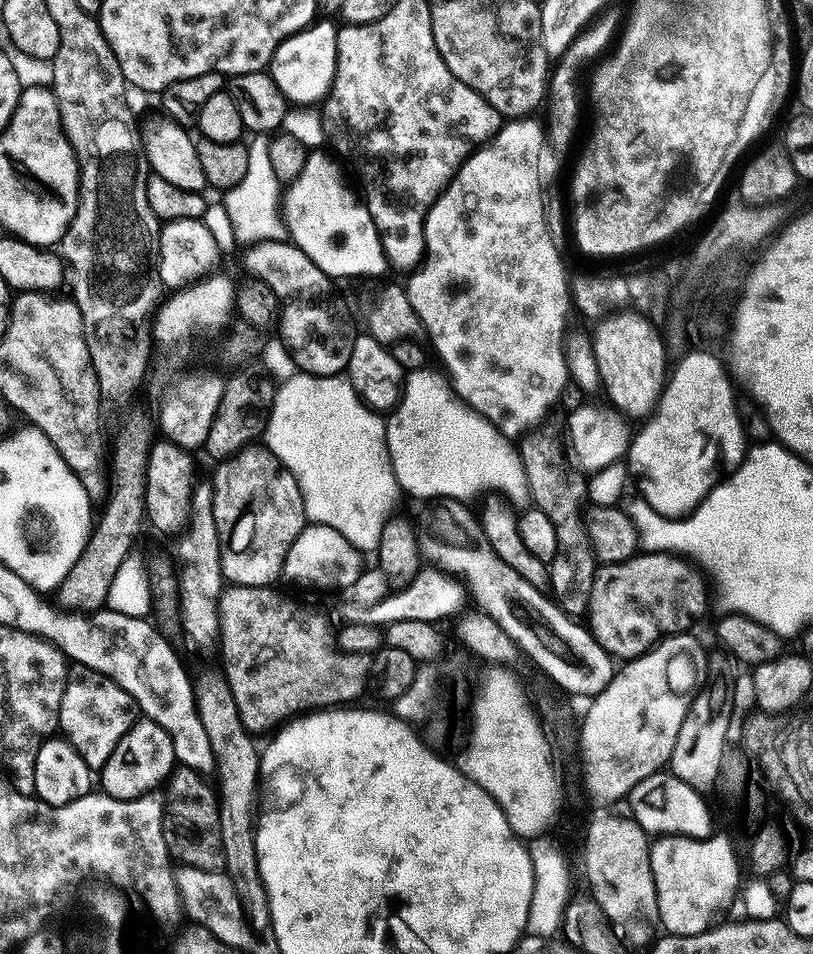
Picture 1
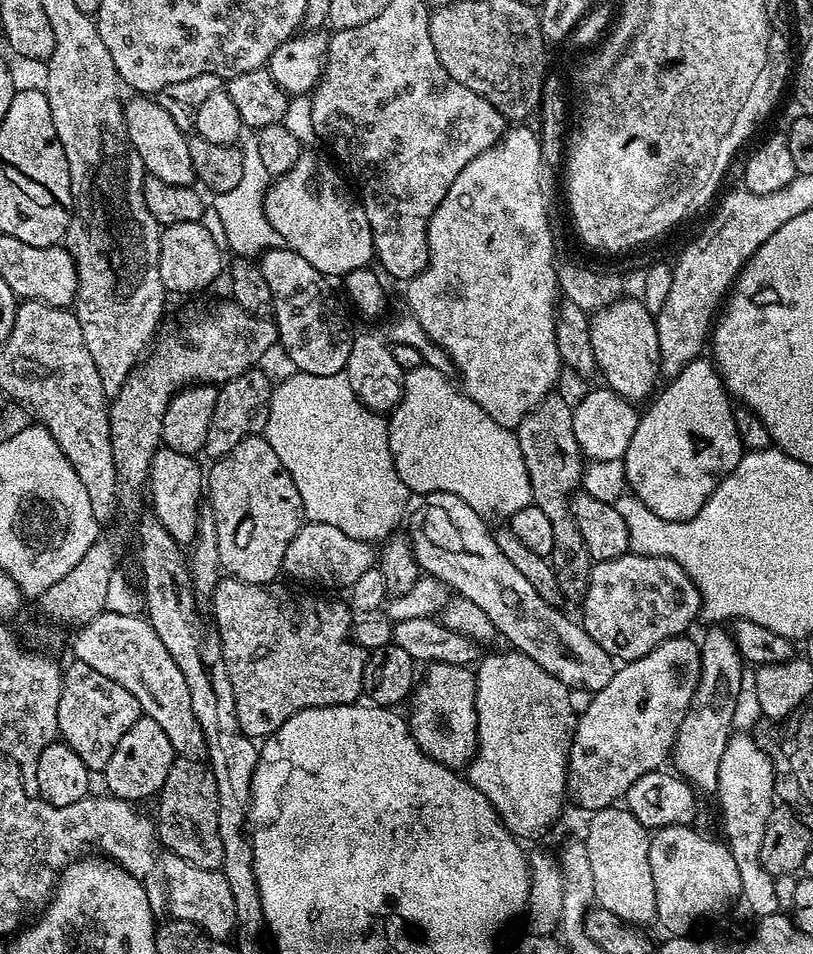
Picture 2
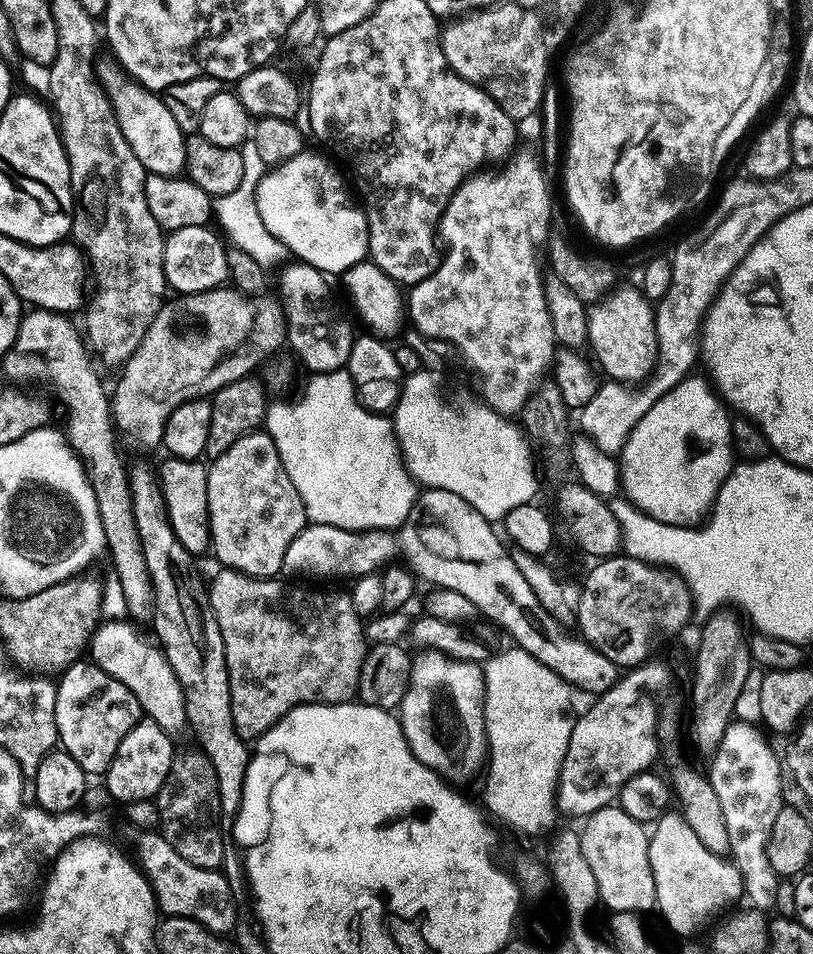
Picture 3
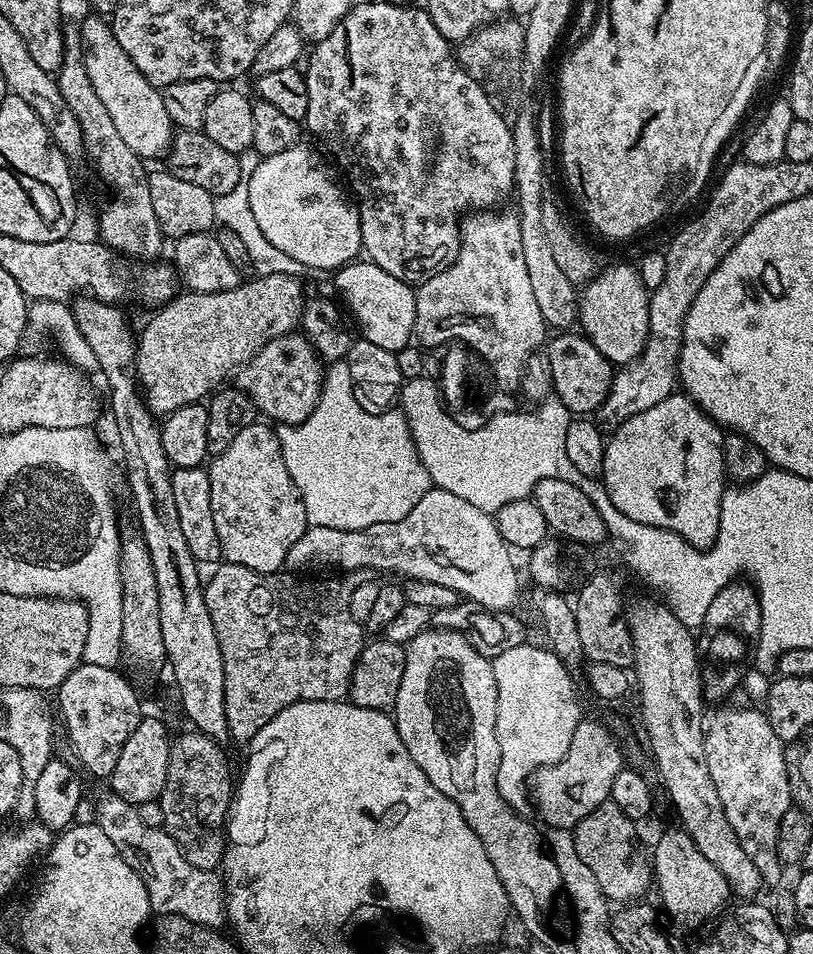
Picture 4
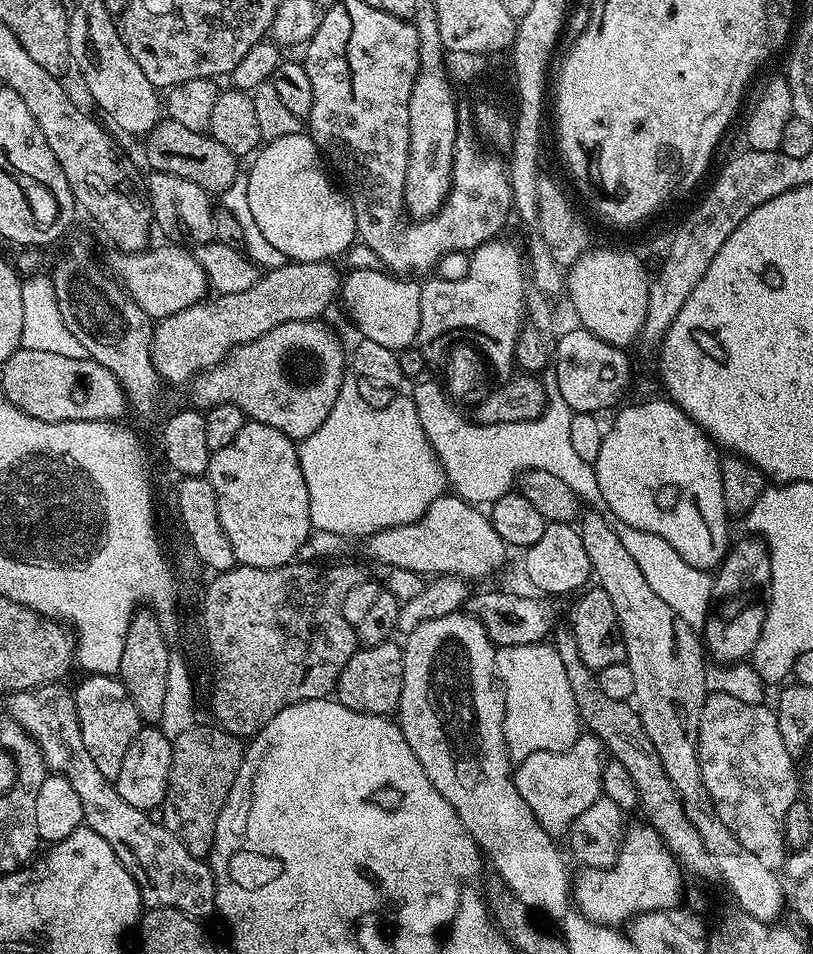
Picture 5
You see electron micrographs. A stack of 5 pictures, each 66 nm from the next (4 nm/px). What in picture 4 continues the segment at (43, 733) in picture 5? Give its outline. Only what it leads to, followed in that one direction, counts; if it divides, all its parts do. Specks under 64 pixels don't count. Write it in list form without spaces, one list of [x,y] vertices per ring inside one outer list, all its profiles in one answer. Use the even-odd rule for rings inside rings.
[[[107,794],[96,804],[94,823],[102,830],[106,830],[106,838],[114,842],[118,853],[129,863],[129,866],[141,876],[149,892],[149,906],[156,916],[181,916],[190,918],[190,922],[201,924],[207,928],[219,929],[226,920],[226,897],[224,895],[224,881],[215,871],[207,872],[198,866],[190,866],[174,838],[165,832],[163,827],[147,824],[140,817],[141,809],[137,805],[126,802],[115,794]]]

